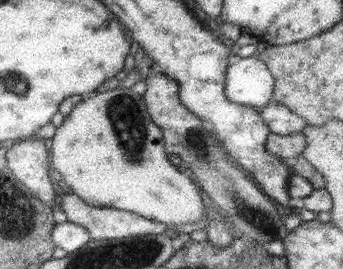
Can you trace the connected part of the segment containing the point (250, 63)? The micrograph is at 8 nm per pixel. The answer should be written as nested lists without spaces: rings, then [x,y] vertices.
[[[258,54],[235,60],[227,73],[229,102],[261,112],[274,101],[275,78]]]

